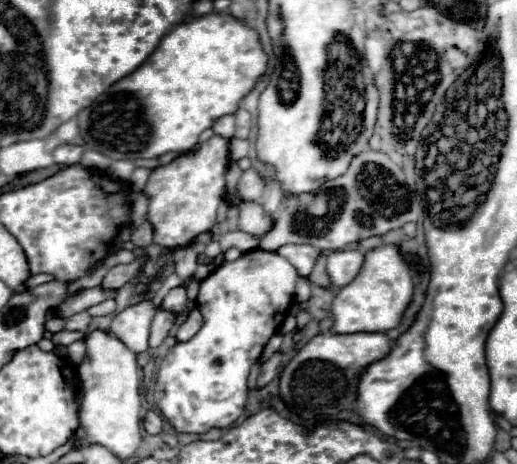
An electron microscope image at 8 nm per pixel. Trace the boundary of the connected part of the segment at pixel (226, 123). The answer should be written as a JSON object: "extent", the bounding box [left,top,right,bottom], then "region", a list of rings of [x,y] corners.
{"extent":[212,115,234,139],"region":[[[224,115],[224,117],[220,117],[220,119],[214,123],[212,131],[214,131],[216,135],[224,137],[224,139],[232,139],[232,135],[234,135],[234,115]]]}

